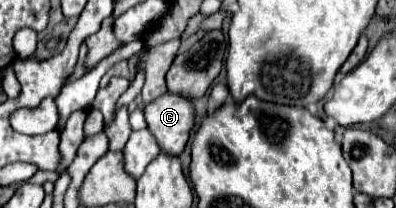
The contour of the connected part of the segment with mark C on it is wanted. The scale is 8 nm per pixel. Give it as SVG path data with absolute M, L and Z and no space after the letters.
M167 92L145 106L145 118L161 150L179 156L195 126L193 102Z

